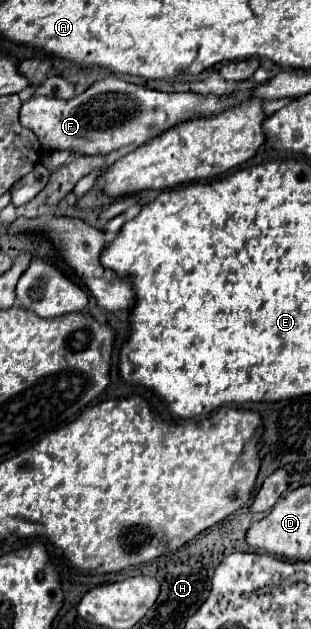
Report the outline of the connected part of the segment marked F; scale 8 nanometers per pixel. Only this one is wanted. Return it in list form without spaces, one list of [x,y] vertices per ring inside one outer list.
[[[107,77],[91,85],[85,93],[65,101],[53,97],[29,97],[21,107],[21,125],[33,129],[41,147],[79,151],[83,155],[109,155],[127,145],[143,145],[157,133],[187,119],[187,111],[195,109],[195,117],[207,117],[223,107],[233,105],[227,97],[197,97],[193,93],[159,93],[119,77]]]

